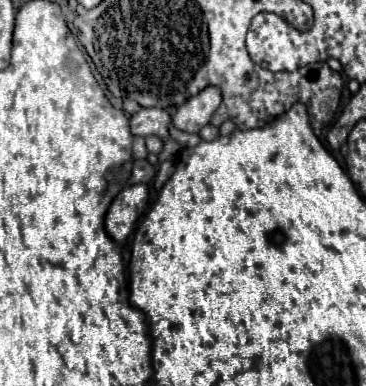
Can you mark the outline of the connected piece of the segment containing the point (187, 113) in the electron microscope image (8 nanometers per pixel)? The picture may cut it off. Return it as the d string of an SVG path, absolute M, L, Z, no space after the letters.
M206 87L198 95L190 97L184 105L178 107L172 123L180 131L198 133L204 125L210 123L210 117L222 103L222 91L218 87Z

